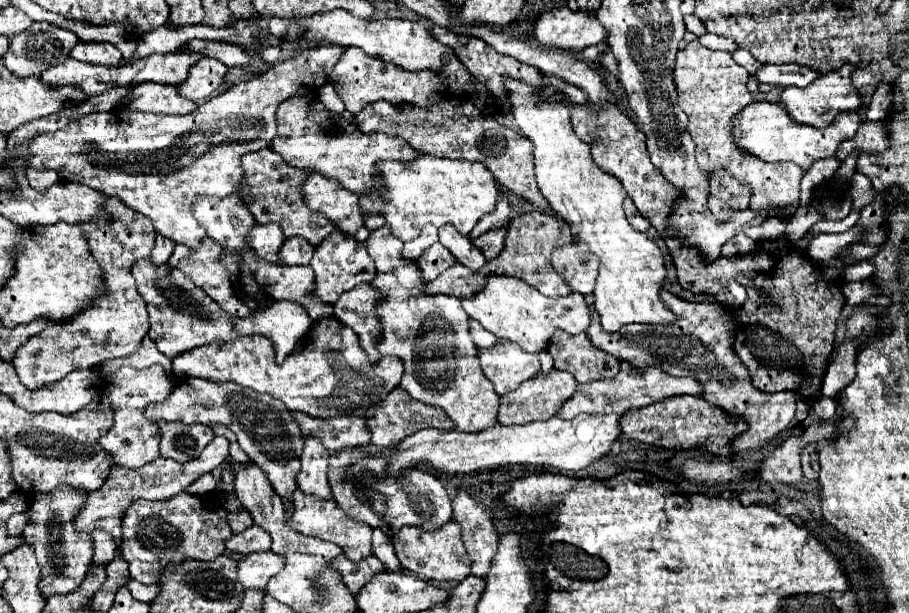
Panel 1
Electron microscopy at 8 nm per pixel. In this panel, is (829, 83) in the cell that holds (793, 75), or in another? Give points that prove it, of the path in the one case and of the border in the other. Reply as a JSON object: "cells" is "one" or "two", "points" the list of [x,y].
{"cells":"two","points":[[784,87],[795,86],[798,88],[805,88],[806,86],[812,84],[814,80],[817,80],[817,77],[819,77],[819,75]]}

